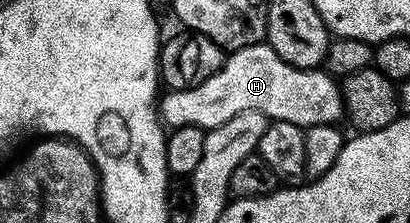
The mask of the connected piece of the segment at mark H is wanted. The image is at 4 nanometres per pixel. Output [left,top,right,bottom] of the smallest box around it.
[158,44,346,131]

